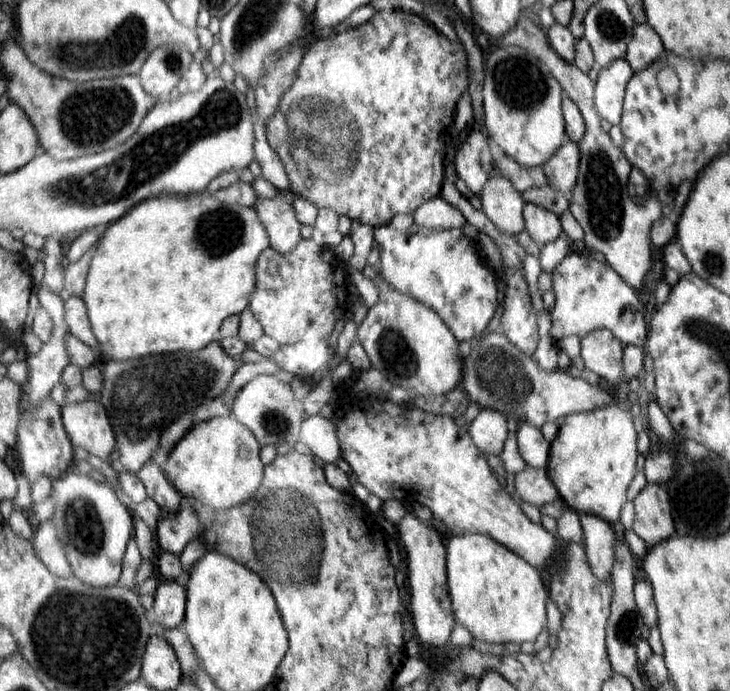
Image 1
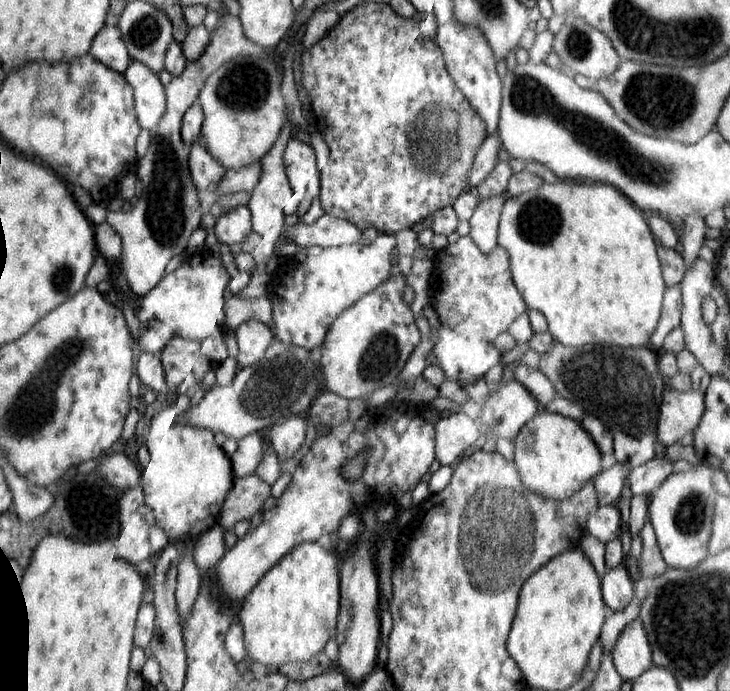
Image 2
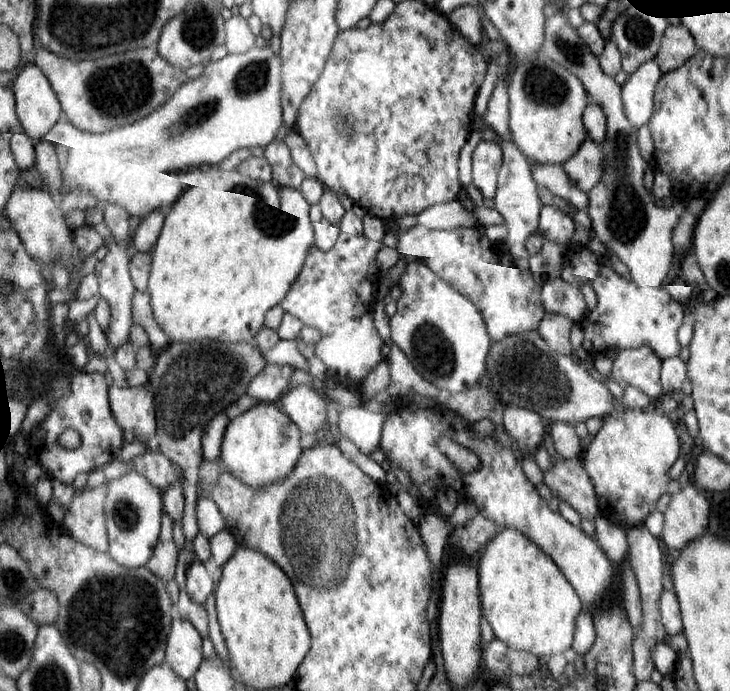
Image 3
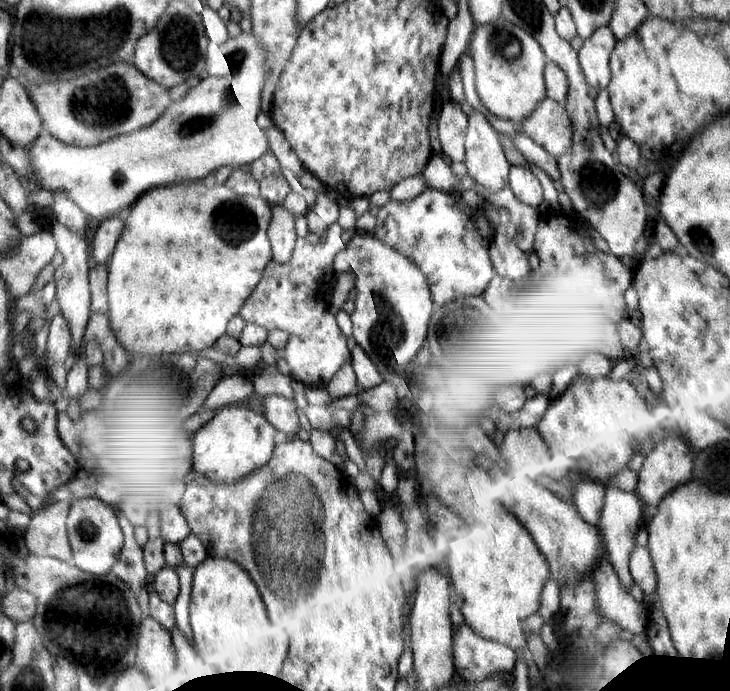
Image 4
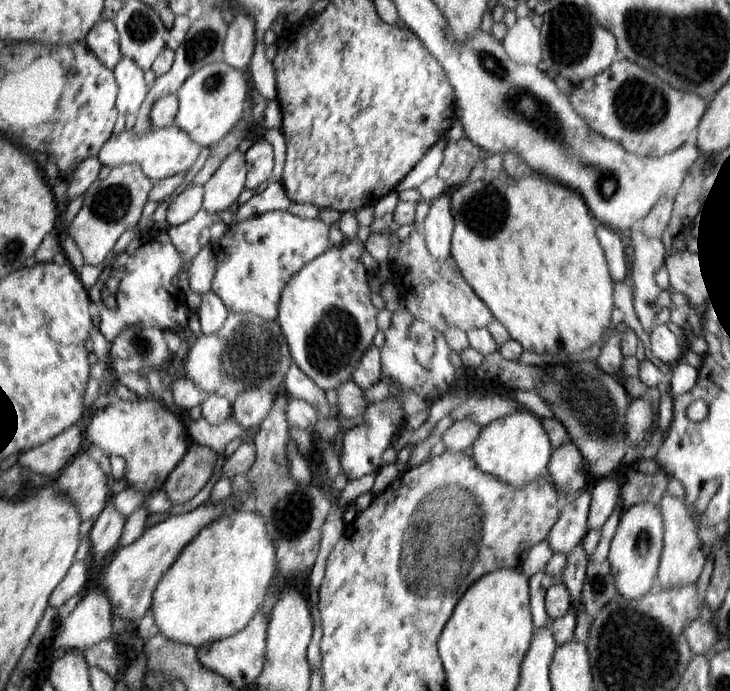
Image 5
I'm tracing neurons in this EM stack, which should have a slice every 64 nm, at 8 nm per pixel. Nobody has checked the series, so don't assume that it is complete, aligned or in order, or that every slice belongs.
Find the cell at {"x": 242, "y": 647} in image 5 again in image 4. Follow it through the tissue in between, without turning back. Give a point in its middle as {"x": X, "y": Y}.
{"x": 477, "y": 659}

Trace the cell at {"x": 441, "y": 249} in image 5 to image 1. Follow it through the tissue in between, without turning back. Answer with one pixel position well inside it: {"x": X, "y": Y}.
{"x": 279, "y": 216}

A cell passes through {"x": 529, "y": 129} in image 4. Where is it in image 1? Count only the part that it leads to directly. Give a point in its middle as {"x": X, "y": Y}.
{"x": 562, "y": 172}

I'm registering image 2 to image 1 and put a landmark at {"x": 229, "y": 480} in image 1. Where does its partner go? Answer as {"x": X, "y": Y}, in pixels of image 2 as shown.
{"x": 548, "y": 478}

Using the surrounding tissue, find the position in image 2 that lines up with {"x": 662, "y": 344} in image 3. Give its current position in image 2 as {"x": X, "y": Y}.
{"x": 160, "y": 337}

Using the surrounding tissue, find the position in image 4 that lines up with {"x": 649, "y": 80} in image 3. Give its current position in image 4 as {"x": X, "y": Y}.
{"x": 603, "y": 46}

